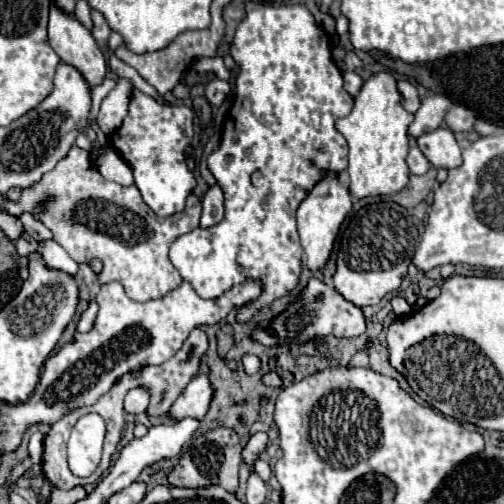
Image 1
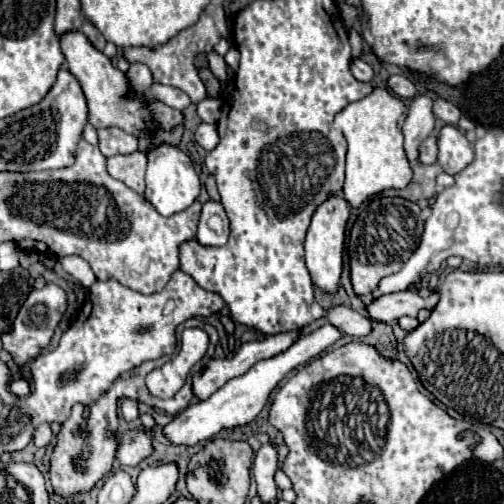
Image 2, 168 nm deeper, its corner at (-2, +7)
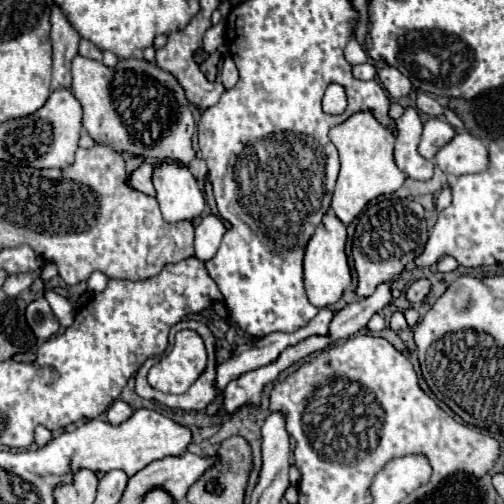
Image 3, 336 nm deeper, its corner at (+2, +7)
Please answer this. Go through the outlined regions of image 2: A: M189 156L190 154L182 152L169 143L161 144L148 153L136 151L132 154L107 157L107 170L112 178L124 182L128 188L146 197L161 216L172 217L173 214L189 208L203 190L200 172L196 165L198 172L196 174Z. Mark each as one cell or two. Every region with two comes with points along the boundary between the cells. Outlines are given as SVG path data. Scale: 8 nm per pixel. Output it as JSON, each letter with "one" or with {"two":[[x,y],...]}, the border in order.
{"A":{"two":[[147,153],[144,174],[143,195]]}}

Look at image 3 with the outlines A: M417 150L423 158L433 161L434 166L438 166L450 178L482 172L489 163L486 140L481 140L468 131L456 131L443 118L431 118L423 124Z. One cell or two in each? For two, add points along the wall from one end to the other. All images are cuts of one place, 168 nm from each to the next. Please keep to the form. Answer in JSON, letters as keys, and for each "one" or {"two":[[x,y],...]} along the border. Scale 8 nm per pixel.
{"A":{"two":[[457,131],[433,156],[433,160]]}}

